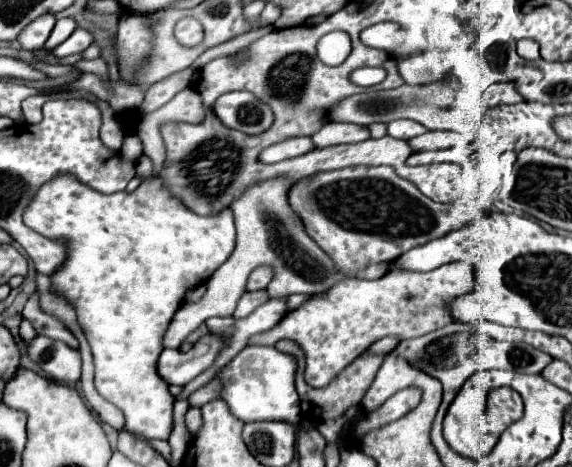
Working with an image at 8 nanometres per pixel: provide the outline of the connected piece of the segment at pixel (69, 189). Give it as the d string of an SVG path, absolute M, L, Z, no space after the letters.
M66 174L38 190L24 212L24 224L50 240L62 240L66 246L66 260L60 270L54 270L50 282L52 290L66 298L76 310L78 324L94 354L96 390L124 412L130 432L168 440L174 428L174 396L156 372L158 354L164 350L162 336L176 310L186 304L186 294L202 286L232 254L236 240L232 210L224 208L210 216L192 214L180 198L176 200L176 196L166 190L160 176L144 180L134 192L100 194Z

